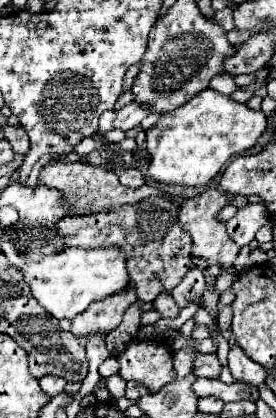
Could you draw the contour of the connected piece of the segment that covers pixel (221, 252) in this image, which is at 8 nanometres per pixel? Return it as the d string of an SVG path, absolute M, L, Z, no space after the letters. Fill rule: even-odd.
M210 187L204 193L192 197L190 203L182 205L182 209L178 213L178 223L192 237L192 259L202 259L208 265L220 263L222 271L232 273L234 271L234 259L238 253L238 245L228 237L226 221L218 219L224 205L226 205L226 195L220 193L216 187Z

